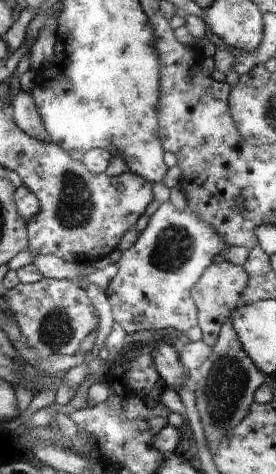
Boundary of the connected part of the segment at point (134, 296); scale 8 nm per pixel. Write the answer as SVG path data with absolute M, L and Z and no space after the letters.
M170 201L159 206L150 216L146 228L136 234L136 237L134 244L122 251L120 259L115 263L118 272L108 285L107 298L112 308L113 320L120 322L126 333L162 330L162 328L173 328L185 333L198 323L198 306L190 295L192 287L196 286L204 270L213 263L213 258L227 247L226 242L210 222L202 220L198 214L187 208L184 210L176 208Z

